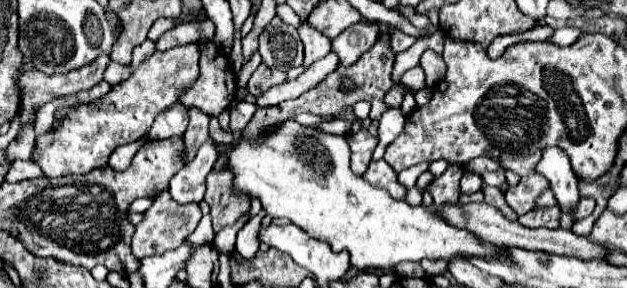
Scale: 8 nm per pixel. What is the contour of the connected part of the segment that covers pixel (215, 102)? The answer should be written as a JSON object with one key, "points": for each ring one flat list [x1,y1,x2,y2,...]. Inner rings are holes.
{"points":[[216,44,200,46,200,76,188,88,182,90,180,102,186,108,198,108,208,116,218,116,224,112,236,94,236,74,230,66,226,54,222,54]]}

